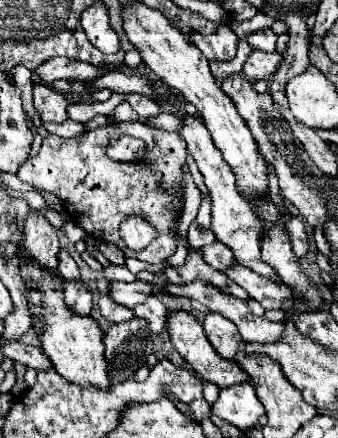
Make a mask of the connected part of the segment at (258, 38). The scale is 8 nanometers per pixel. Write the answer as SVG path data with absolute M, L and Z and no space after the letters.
M266 28L266 30L258 30L258 32L252 32L248 36L244 36L244 40L252 46L252 48L260 48L264 52L274 52L276 50L276 34Z

